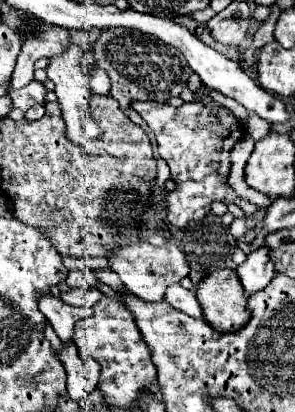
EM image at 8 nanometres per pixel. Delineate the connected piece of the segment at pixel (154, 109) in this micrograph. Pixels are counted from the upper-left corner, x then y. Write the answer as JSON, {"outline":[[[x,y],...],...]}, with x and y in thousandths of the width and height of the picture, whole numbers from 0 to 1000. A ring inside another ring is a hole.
{"outline":[[[668,218],[661,223],[668,243],[661,248],[627,248],[607,262],[586,262],[573,252],[553,248],[458,248],[444,252],[444,262],[458,272],[471,272],[471,282],[505,301],[505,311],[525,320],[532,330],[532,350],[539,350],[539,379],[573,398],[580,413],[580,437],[593,442],[593,461],[559,466],[559,505],[566,505],[566,539],[586,544],[593,553],[627,553],[641,539],[668,539],[688,534],[708,515],[715,515],[715,490],[763,490],[763,495],[803,495],[827,515],[831,524],[861,519],[875,502],[844,495],[837,485],[810,481],[790,456],[769,447],[769,427],[783,413],[783,383],[776,369],[790,364],[790,354],[831,330],[831,306],[797,286],[797,277],[783,267],[769,267],[763,257],[749,257],[742,248],[729,248],[722,238],[708,238],[695,228],[695,218]]]}

